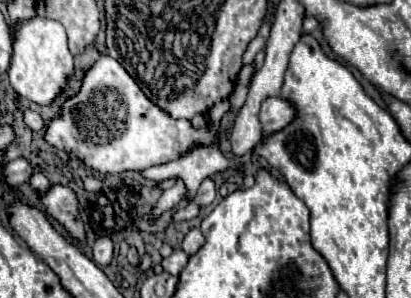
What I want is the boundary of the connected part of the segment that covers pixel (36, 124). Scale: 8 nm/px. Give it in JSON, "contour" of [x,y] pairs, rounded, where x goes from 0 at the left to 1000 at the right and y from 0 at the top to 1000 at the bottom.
{"contour":[[[66,366],[66,372],[61,372],[61,413],[66,413],[80,440],[100,440],[100,433],[109,426],[109,413],[105,413],[100,386],[95,386],[95,379],[85,379],[85,372],[75,372],[75,366]]]}

